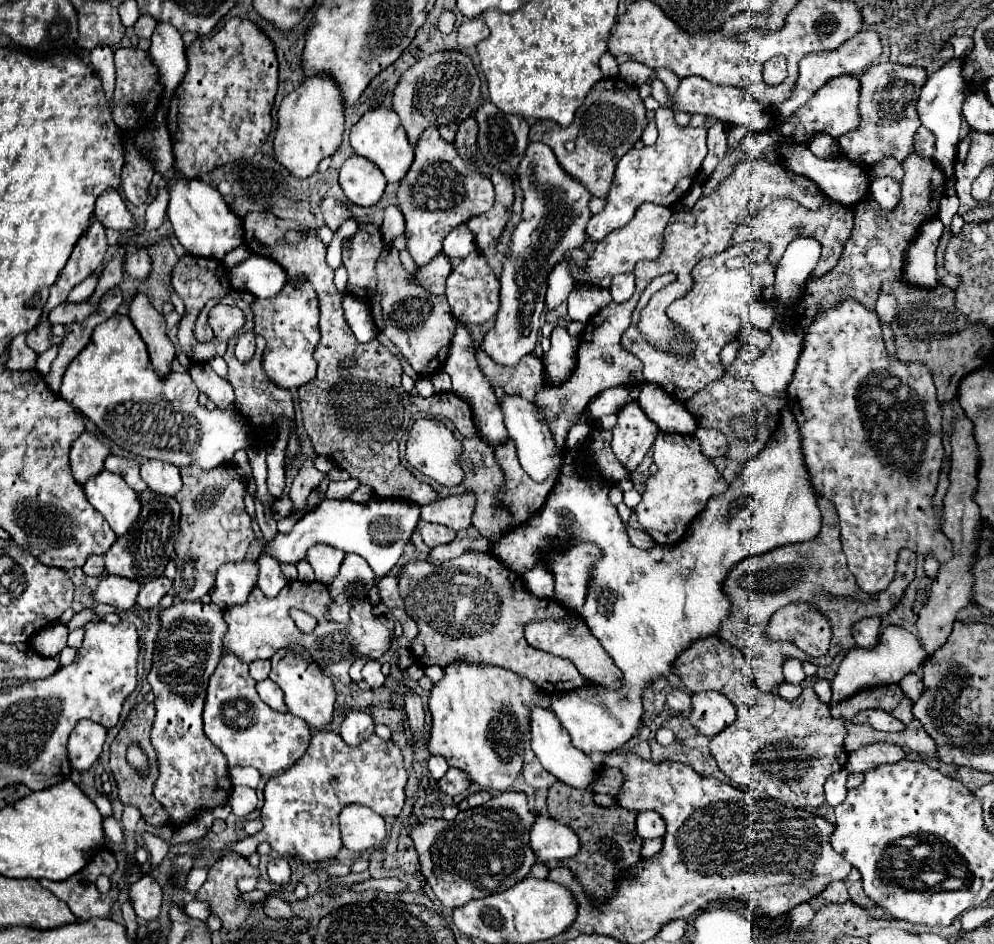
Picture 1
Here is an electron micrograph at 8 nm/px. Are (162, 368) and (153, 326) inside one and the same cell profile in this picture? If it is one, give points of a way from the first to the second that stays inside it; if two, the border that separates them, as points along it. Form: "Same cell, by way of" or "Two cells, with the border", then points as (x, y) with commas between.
Same cell, by way of (158, 347)

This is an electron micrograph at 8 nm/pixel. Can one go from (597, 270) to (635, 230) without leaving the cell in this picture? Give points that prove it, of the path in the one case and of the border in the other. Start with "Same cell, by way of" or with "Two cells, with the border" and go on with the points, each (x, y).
Same cell, by way of (621, 252)

